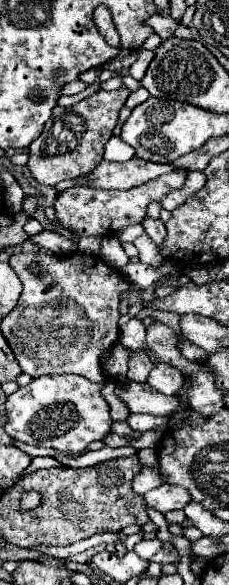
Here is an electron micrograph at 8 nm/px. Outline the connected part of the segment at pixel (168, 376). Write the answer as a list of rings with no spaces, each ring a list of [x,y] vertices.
[[[159,363],[154,364],[147,378],[147,384],[165,396],[175,396],[177,390],[181,388],[183,380],[185,380],[185,376],[179,370],[169,364]]]

